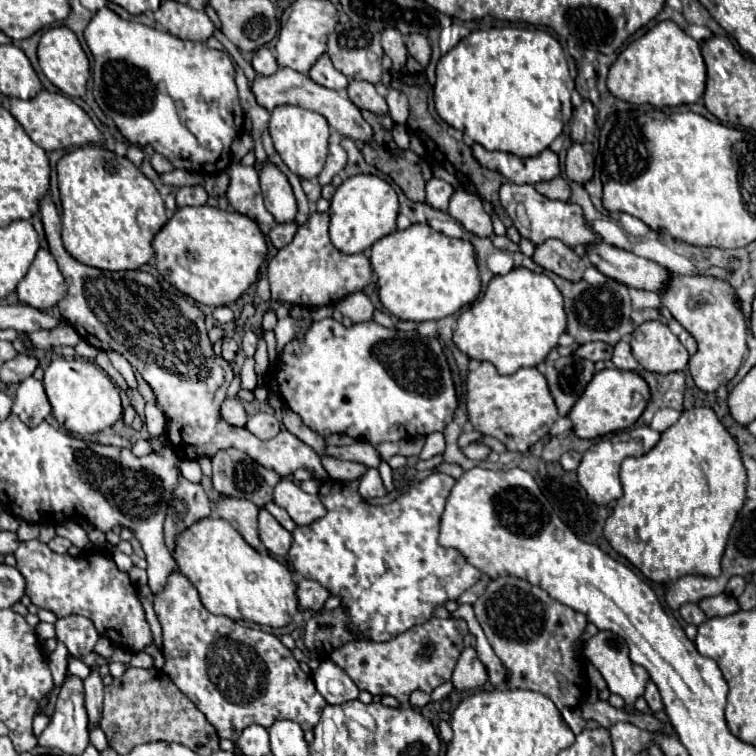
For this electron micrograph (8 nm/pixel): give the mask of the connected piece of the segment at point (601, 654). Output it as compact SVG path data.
M598 631L598 635L590 637L584 645L582 645L582 657L586 661L590 661L604 677L604 681L608 683L608 689L616 695L620 695L626 705L634 705L634 701L644 693L646 681L650 679L648 673L640 667L640 665L632 665L630 657L628 657L628 647L626 641L618 635L614 635L612 631Z

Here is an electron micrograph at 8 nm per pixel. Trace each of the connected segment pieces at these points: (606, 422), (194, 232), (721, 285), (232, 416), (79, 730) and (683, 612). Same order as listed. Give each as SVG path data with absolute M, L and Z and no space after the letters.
M602 369L594 373L584 393L570 409L568 419L572 421L572 431L576 433L576 437L596 439L632 427L640 417L640 413L644 411L646 403L648 403L648 385L644 385L644 379L638 373L620 371L620 369Z
M182 207L178 209L166 225L154 235L152 249L156 253L156 269L158 273L180 293L192 297L196 303L218 307L218 305L230 305L234 303L248 287L256 281L258 269L264 263L266 257L266 239L258 225L234 211L222 211L218 207Z
M672 273L668 289L662 293L662 305L672 317L698 341L698 351L688 361L688 371L698 389L710 393L720 385L728 385L738 373L746 353L746 319L734 299L734 291L726 281L706 275L686 277Z
M226 399L220 407L220 415L224 421L228 421L230 425L236 425L236 427L244 427L246 425L246 413L244 413L244 405L240 399Z
M68 675L56 701L50 725L38 737L42 747L56 747L68 755L80 755L90 745L88 715L84 709L84 689L78 677Z
M688 603L688 605L682 605L680 607L680 617L690 623L690 625L702 625L706 621L706 615L702 613L702 609L696 605L696 603Z

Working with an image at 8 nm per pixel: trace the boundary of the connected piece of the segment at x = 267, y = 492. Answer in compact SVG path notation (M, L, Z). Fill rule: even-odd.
M224 449L212 457L212 483L214 483L214 489L222 495L248 499L254 505L262 507L264 503L272 501L272 491L278 481L280 481L278 473L258 465L250 455L246 455L240 449Z

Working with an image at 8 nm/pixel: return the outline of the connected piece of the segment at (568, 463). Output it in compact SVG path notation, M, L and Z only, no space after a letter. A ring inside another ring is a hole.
M568 451L568 453L564 453L562 457L560 457L560 465L562 465L562 469L566 469L566 471L574 471L576 469L576 465L580 463L580 453L576 453L576 451Z

